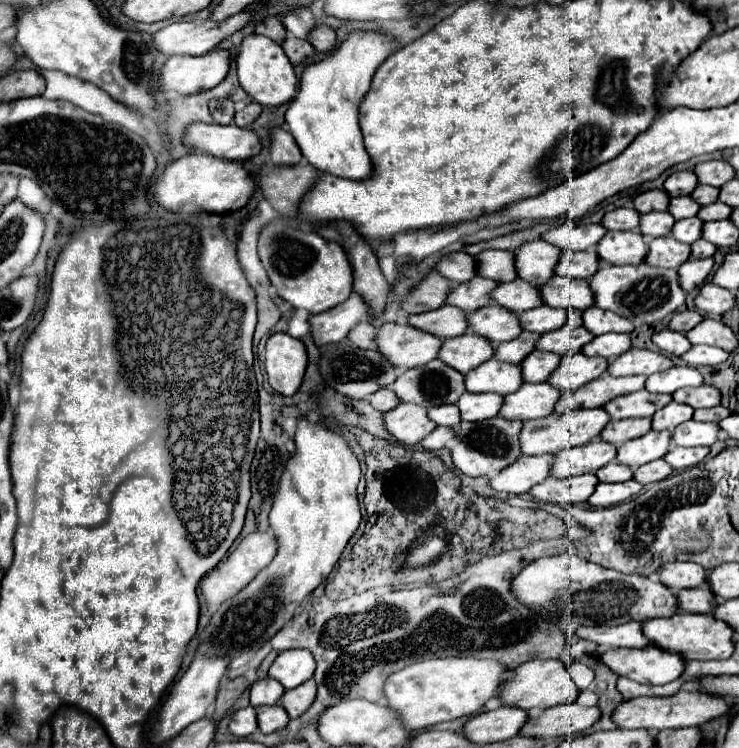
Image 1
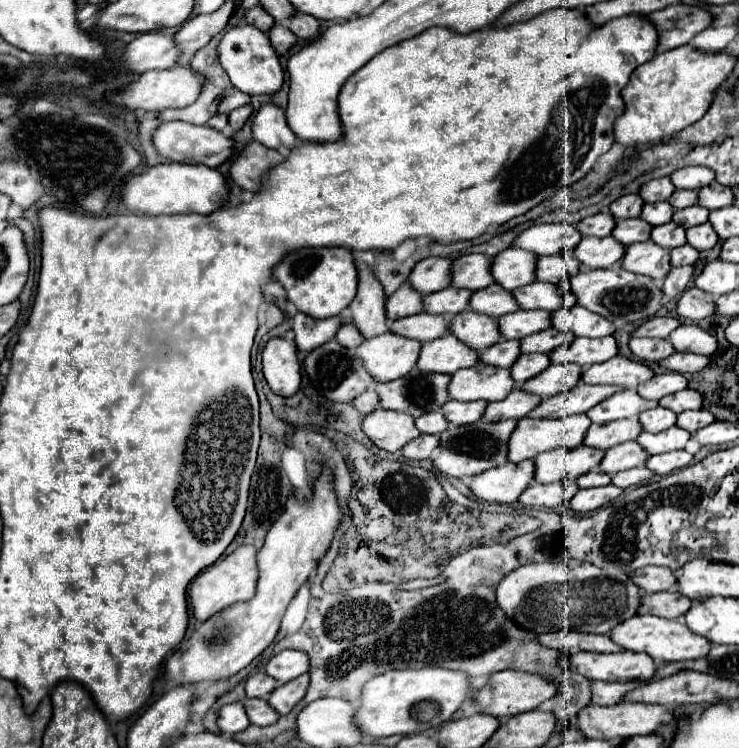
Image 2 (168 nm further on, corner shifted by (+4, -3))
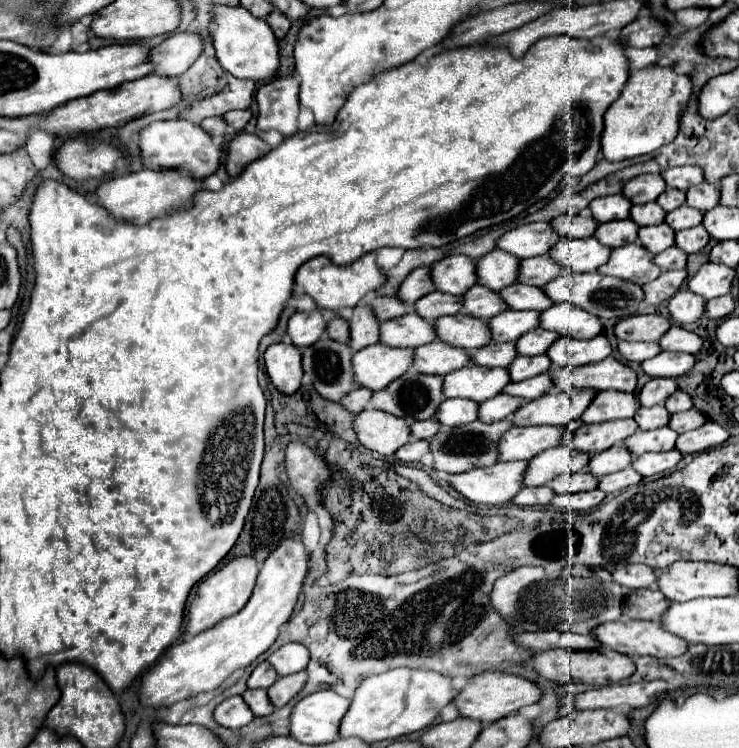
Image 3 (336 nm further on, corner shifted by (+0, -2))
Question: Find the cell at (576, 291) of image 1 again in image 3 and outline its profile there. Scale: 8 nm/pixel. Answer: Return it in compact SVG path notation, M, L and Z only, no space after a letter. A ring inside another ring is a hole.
M519 282L503 288L499 294L501 294L501 298L505 300L505 304L511 310L525 310L525 304L531 304L527 308L537 310L537 312L543 312L543 310L551 308L551 304L553 304L551 298L541 288L519 284ZM539 304L549 304L549 306L539 306Z

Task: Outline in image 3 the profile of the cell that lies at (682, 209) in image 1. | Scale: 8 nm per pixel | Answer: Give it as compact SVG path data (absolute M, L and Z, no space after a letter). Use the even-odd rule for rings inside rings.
M649 202L649 204L641 204L641 206L633 206L631 208L631 218L639 226L663 224L665 222L665 216L667 216L667 212L663 212L663 208L657 202Z

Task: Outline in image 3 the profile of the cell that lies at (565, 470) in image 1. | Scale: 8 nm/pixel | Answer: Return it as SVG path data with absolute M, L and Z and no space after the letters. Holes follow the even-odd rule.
M571 444L549 448L541 452L539 456L535 456L533 460L529 460L529 468L525 472L523 484L525 486L545 486L561 474L587 470L589 458L591 456L587 452L573 450Z

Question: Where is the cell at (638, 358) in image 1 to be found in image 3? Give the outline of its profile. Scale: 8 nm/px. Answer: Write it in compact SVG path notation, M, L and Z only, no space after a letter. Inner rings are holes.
M613 356L579 368L553 368L551 370L555 386L559 390L571 390L571 388L595 388L595 390L609 390L601 386L633 386L633 388L613 388L621 392L633 392L637 386L637 372L615 360Z

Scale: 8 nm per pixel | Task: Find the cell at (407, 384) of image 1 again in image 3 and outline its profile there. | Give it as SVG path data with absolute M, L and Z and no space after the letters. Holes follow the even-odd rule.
M409 370L387 388L375 392L371 406L407 420L429 420L445 400L441 384L441 376Z

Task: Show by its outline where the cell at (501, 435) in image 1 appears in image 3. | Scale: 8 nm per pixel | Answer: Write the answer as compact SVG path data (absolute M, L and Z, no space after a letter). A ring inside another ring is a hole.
M511 418L485 424L481 420L463 424L463 426L443 426L433 438L431 438L431 454L433 454L433 468L449 474L463 474L471 468L485 468L497 462L499 458L499 440L501 436L511 428Z

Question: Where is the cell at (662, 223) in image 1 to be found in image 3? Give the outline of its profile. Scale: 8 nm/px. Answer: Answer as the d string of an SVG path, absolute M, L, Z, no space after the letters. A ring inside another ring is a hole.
M631 218L627 220L613 220L613 222L605 222L599 224L595 238L609 246L609 248L619 248L623 244L631 244L637 240L637 232L639 232L639 224L635 224Z

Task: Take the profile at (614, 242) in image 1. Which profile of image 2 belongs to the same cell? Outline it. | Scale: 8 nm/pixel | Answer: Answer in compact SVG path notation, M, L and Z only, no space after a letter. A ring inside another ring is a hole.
M587 237L581 239L575 249L571 249L571 255L587 269L609 269L611 265L619 263L623 249L625 247L619 247L613 237Z

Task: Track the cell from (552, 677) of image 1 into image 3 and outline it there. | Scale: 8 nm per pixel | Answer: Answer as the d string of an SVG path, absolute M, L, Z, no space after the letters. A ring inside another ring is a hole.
M483 672L483 674L477 674L473 682L457 694L455 706L459 708L461 716L479 720L483 724L491 724L511 712L521 710L523 706L539 702L539 696L541 696L539 686L531 680L525 680L523 676L515 676L507 672Z

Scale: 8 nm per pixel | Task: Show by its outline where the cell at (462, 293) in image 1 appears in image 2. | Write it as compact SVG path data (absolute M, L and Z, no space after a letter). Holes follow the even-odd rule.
M447 287L437 293L423 297L423 311L425 313L437 313L437 315L457 315L467 309L467 301L471 297L471 291L467 289L455 289Z

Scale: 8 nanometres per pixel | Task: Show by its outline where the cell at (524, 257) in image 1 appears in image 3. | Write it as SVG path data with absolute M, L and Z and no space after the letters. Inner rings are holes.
M499 248L485 254L477 262L479 284L485 284L495 292L501 292L501 288L515 284L517 274L519 274L519 258L511 256L509 252L501 252Z

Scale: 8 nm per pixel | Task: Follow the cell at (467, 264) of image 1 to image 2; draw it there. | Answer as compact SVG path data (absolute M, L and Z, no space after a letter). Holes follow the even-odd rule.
M427 257L415 265L415 269L409 275L409 285L419 291L421 295L429 295L435 291L441 291L451 285L451 259L443 257Z

